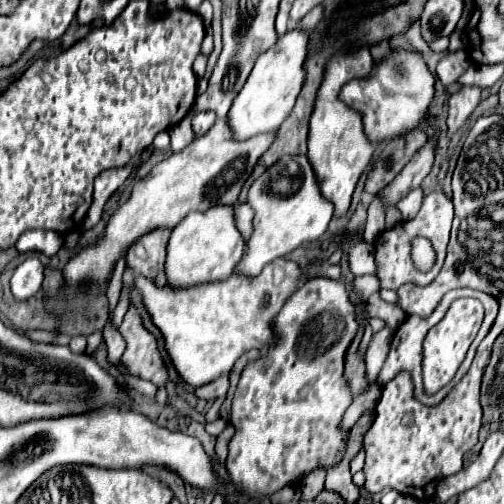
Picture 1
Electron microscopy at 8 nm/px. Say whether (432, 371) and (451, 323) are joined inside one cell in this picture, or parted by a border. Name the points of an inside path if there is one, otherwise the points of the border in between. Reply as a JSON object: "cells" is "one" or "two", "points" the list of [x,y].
{"cells":"one","points":[[439,356],[447,343]]}

